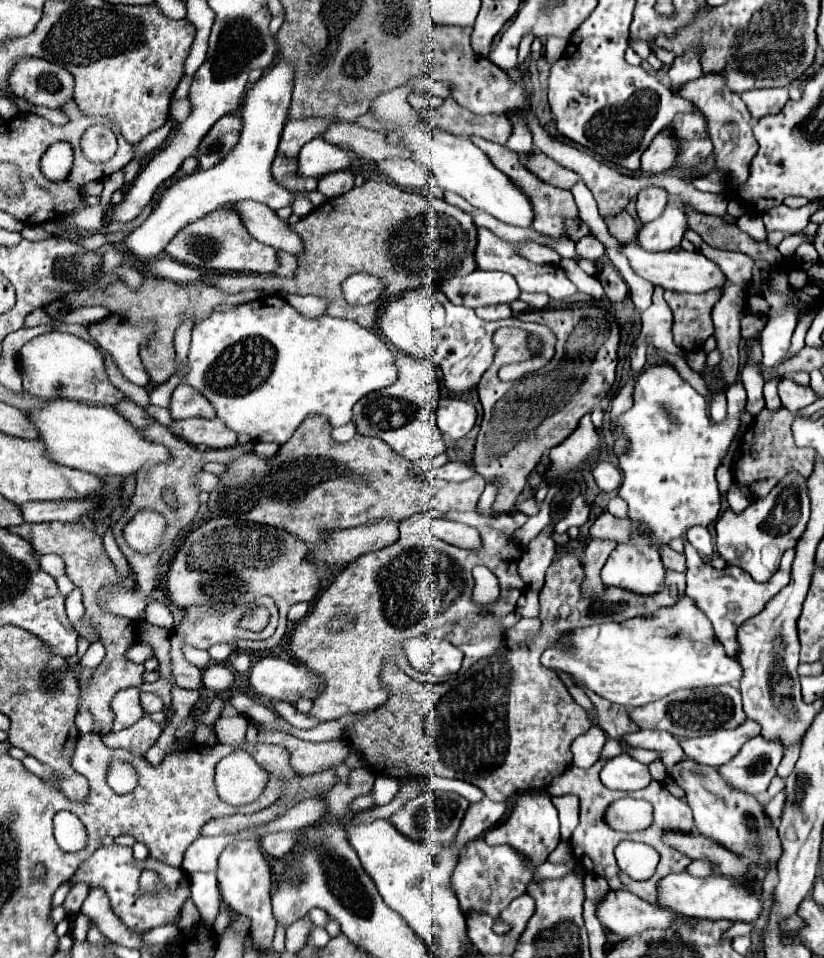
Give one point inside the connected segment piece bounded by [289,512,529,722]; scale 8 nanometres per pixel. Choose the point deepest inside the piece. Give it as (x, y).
(429, 582)

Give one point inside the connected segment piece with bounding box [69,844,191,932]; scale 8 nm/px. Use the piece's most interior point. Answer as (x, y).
(112, 868)

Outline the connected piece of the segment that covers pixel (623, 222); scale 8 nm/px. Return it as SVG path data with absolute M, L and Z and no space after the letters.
M625 210L619 212L619 214L607 216L603 220L609 228L609 234L615 236L619 242L631 242L633 238L637 238L637 224Z

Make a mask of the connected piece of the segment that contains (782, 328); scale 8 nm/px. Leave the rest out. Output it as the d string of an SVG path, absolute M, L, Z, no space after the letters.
M787 308L781 314L775 314L767 320L765 328L761 330L761 346L763 346L763 368L773 366L775 362L779 362L785 352L789 350L789 342L791 342L791 334L795 330L797 324L797 314L793 314L793 308Z

